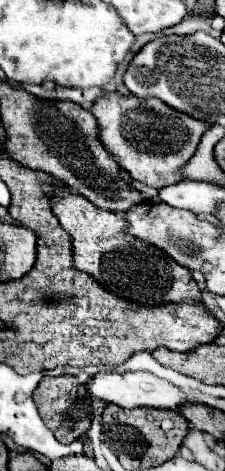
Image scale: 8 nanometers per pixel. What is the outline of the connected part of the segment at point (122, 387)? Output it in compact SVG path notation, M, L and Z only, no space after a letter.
M127 371L127 373L97 373L89 383L89 393L97 399L103 399L107 403L115 403L123 409L135 409L135 407L153 407L153 409L171 409L179 411L183 405L191 403L187 395L173 385L171 381L165 381L149 371Z

